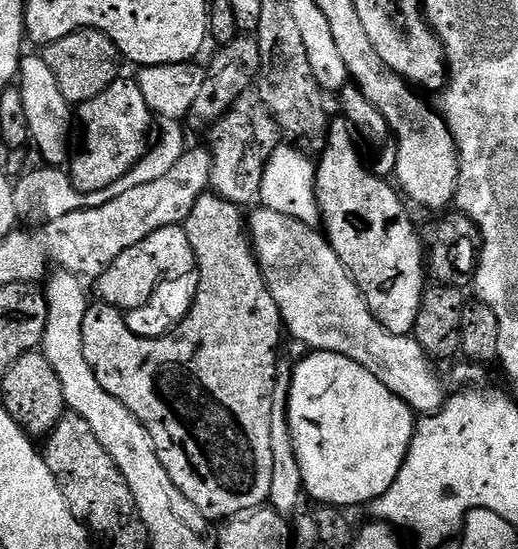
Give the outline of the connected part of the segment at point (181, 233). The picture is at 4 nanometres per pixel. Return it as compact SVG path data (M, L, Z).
M186 226L166 227L157 229L157 233L149 233L145 241L137 241L133 249L125 249L125 253L121 253L113 265L106 267L94 283L102 302L126 313L150 302L159 283L182 275L190 276L196 267L193 245L189 245Z

